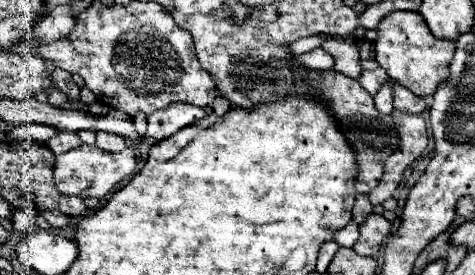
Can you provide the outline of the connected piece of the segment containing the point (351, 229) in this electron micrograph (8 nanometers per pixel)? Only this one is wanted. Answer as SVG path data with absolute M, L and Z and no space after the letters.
M348 222L340 232L336 232L334 240L336 240L340 246L352 248L352 244L358 240L358 224L356 224L356 222Z

